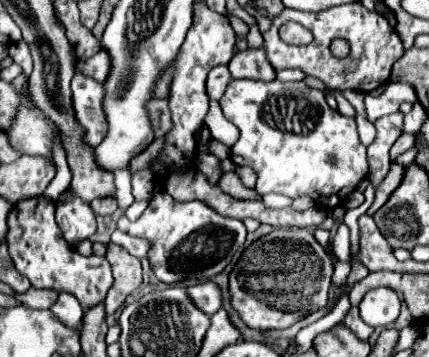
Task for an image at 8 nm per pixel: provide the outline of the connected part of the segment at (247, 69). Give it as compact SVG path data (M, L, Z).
M246 49L238 51L228 65L234 79L258 79L258 81L272 81L276 77L276 69L270 67L268 57L262 49Z

